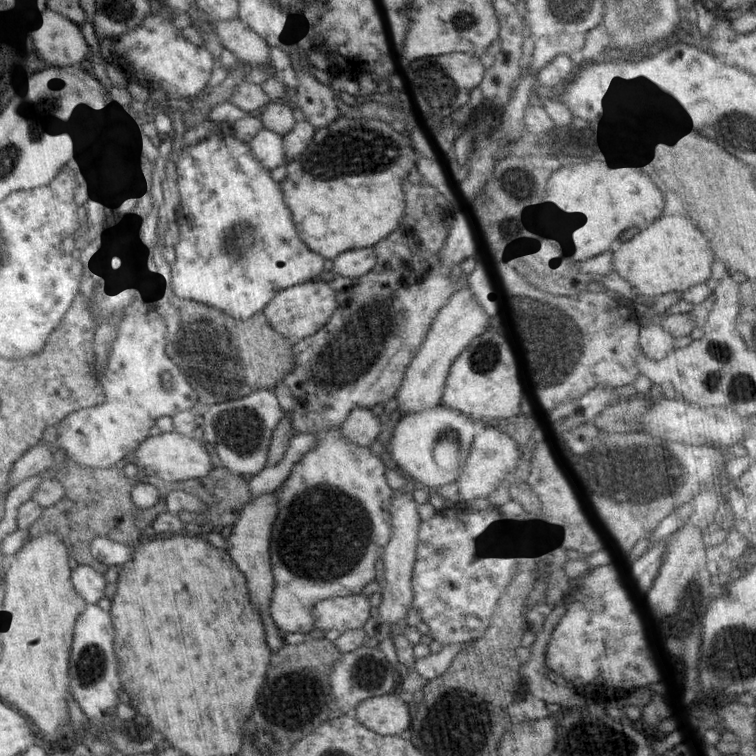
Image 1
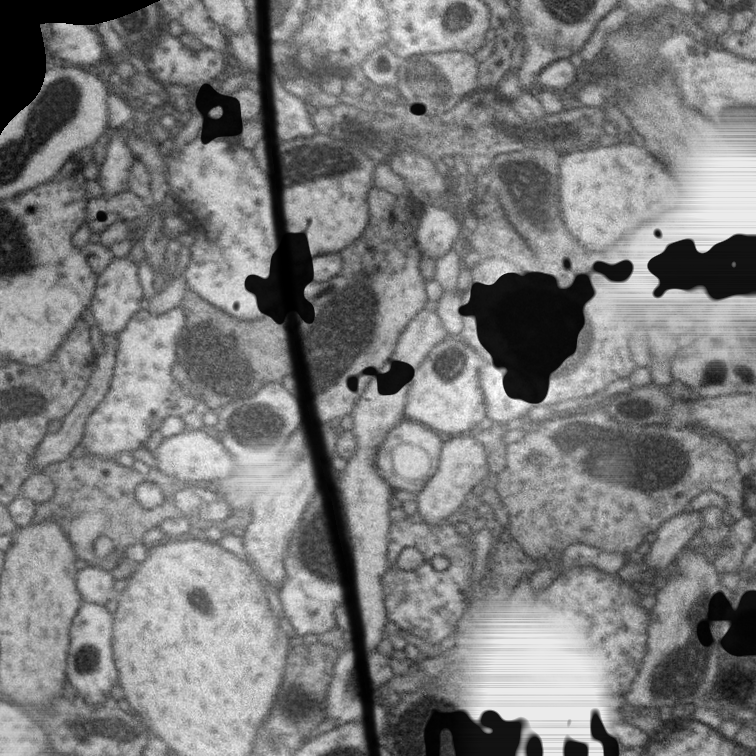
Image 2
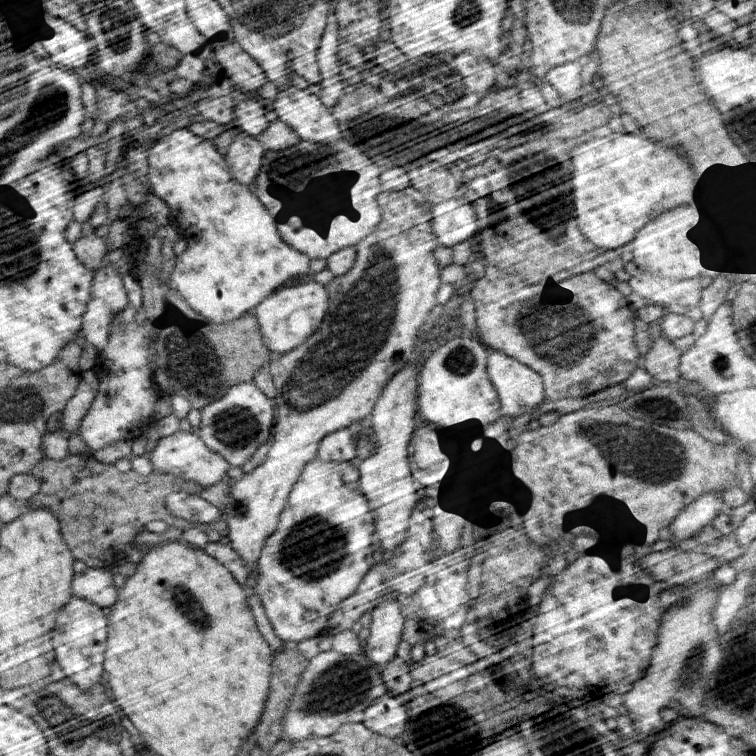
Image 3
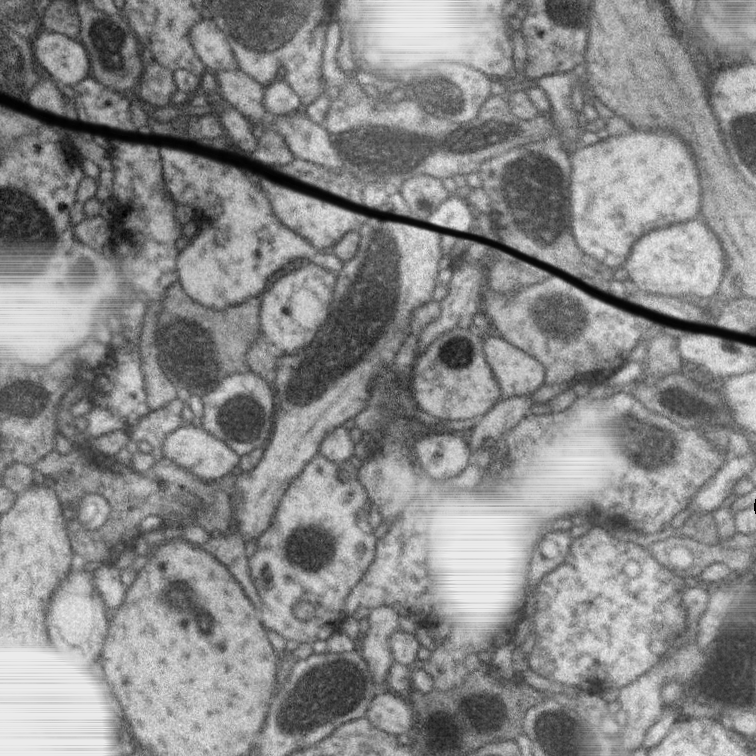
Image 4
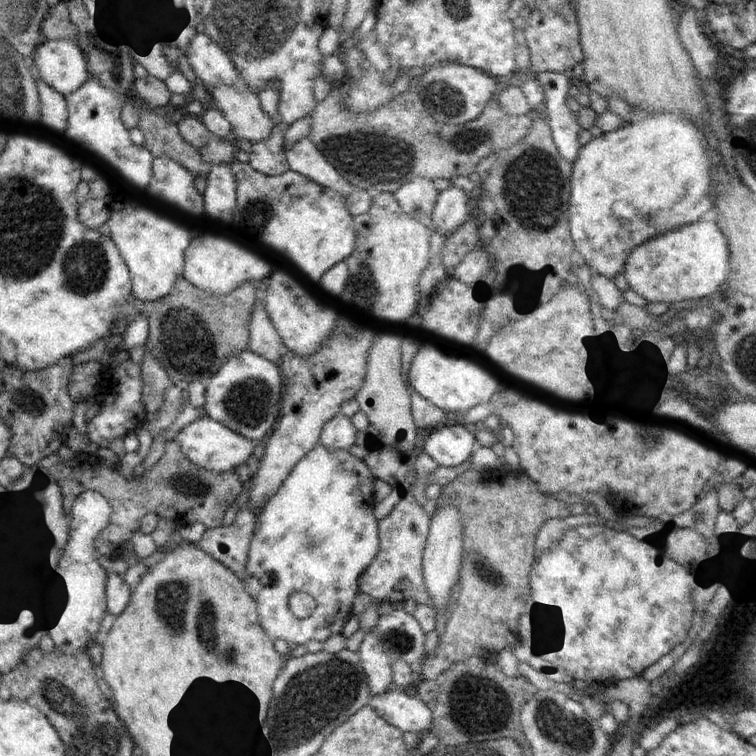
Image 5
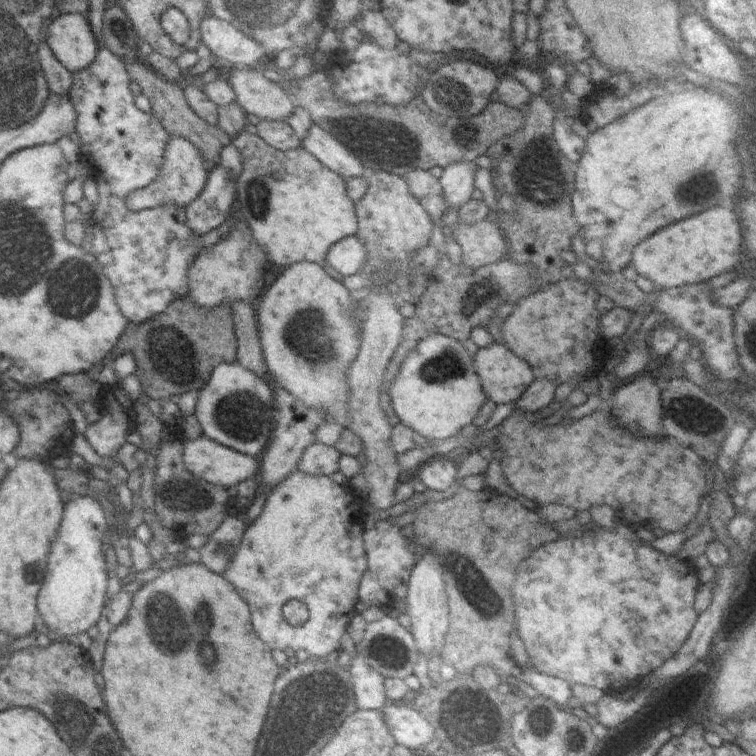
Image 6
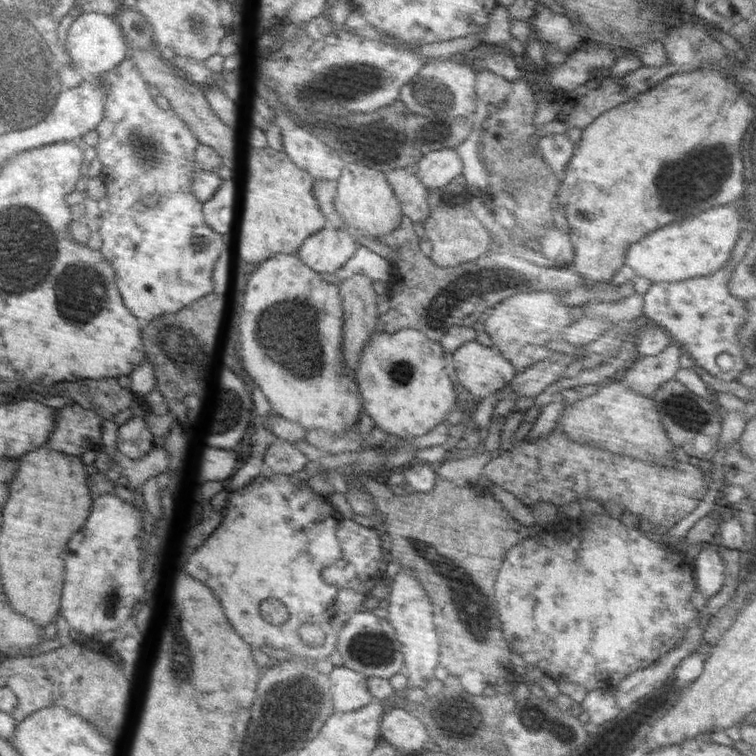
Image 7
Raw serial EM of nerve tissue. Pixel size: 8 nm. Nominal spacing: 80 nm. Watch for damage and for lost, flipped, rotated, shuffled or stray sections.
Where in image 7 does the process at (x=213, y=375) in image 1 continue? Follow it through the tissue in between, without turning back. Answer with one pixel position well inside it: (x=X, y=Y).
(x=189, y=351)

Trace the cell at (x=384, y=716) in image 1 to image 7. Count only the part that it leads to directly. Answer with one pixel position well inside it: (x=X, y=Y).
(x=408, y=735)

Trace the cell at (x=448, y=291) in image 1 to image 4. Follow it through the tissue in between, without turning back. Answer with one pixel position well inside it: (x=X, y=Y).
(x=396, y=268)

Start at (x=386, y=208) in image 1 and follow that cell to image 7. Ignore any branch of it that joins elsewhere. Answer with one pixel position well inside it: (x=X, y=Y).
(x=269, y=205)

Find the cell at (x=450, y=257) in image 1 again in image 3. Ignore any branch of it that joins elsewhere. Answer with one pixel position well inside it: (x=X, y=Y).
(x=454, y=221)

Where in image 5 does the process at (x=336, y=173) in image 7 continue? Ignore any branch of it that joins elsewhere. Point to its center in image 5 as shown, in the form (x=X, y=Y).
(x=303, y=157)

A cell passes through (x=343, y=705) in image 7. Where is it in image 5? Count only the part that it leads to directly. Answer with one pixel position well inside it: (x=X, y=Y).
(x=378, y=668)

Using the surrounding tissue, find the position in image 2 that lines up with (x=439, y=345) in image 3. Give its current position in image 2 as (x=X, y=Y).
(x=423, y=347)

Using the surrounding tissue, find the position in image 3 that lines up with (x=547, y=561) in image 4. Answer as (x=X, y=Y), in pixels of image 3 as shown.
(x=545, y=568)

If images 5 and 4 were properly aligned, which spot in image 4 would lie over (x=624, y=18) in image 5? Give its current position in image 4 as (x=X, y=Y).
(x=624, y=20)

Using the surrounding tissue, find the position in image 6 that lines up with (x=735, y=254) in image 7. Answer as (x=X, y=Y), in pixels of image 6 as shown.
(x=740, y=255)

